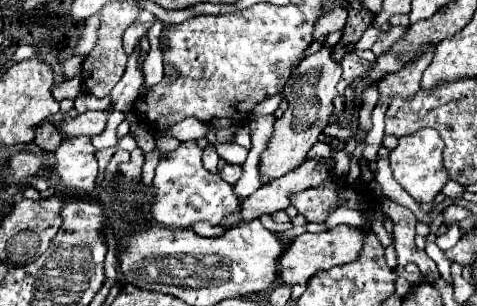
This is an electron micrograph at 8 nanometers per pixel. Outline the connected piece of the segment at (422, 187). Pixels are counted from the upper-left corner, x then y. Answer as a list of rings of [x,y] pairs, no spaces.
[[[424,128],[416,132],[416,136],[404,136],[404,140],[398,142],[396,150],[390,152],[390,168],[394,174],[394,180],[418,202],[428,204],[436,198],[436,194],[444,188],[448,182],[448,172],[444,172],[444,166],[440,164],[440,156],[444,150],[444,142],[440,140],[438,132],[432,128]]]

